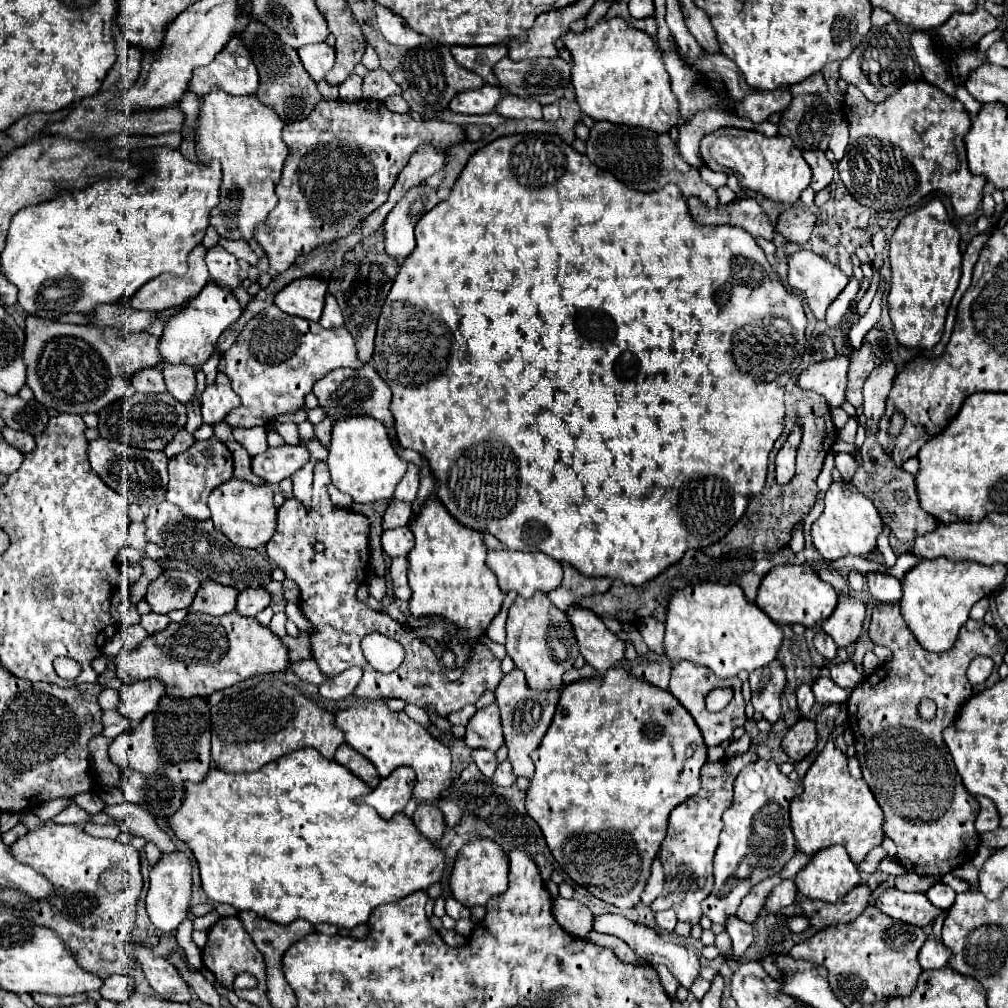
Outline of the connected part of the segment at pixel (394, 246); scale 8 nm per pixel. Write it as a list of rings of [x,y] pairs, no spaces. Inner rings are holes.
[[[425,182],[407,190],[385,220],[385,248],[399,262],[415,250],[415,224],[441,200],[437,190]]]

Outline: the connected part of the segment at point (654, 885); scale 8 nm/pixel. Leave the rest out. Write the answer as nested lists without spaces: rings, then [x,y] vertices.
[[[657,856],[655,862],[653,862],[651,878],[649,878],[647,888],[645,888],[643,896],[641,896],[641,902],[643,902],[645,906],[651,906],[651,902],[653,902],[661,892],[663,892],[663,868],[661,868],[661,864],[659,864],[659,856]]]

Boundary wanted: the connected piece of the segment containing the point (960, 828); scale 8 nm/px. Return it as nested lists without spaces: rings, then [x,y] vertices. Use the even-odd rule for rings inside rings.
[[[879,604],[873,610],[871,626],[869,626],[869,638],[873,644],[883,644],[893,652],[893,658],[885,664],[881,664],[873,674],[869,674],[849,696],[847,710],[849,710],[849,728],[855,734],[855,750],[857,760],[863,770],[863,780],[871,788],[875,800],[879,802],[883,810],[883,830],[887,836],[897,844],[897,860],[903,864],[905,870],[921,874],[921,876],[943,876],[951,870],[961,868],[963,864],[971,862],[979,848],[979,834],[975,830],[975,818],[979,812],[977,800],[965,790],[961,776],[957,774],[957,768],[953,764],[953,758],[947,750],[947,744],[943,740],[943,730],[949,728],[959,716],[961,706],[973,698],[975,694],[987,690],[995,682],[999,682],[997,668],[1003,662],[1003,656],[1007,652],[1007,644],[999,638],[997,630],[987,626],[983,620],[967,620],[963,628],[959,630],[959,640],[947,650],[947,652],[927,652],[921,648],[921,644],[915,640],[911,630],[907,628],[899,604]],[[975,656],[991,656],[995,662],[993,674],[983,684],[971,684],[965,676],[969,662]],[[921,700],[933,700],[937,704],[937,714],[933,720],[923,720],[919,716],[919,702]]]

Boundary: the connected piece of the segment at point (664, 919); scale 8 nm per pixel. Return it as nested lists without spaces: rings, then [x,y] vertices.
[[[663,910],[663,912],[657,912],[655,918],[657,918],[657,926],[659,926],[659,928],[663,928],[663,930],[667,930],[667,932],[673,932],[673,930],[675,930],[675,924],[677,924],[675,912]]]

